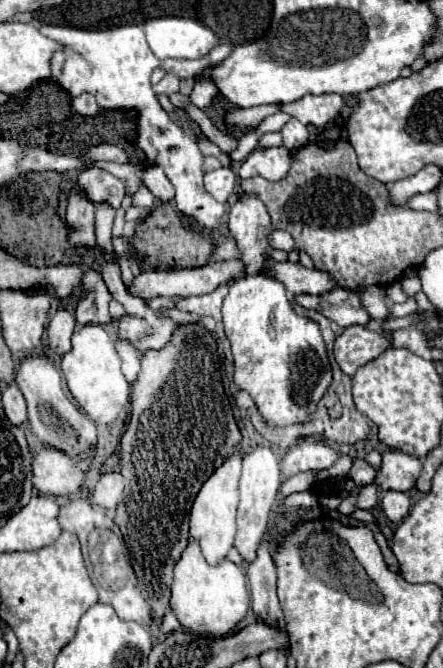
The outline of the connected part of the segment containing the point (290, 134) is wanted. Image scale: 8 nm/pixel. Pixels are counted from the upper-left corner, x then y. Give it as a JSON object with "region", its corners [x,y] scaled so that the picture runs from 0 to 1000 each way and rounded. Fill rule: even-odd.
{"region":[[[655,178],[632,193],[632,199],[637,199],[637,208],[641,208],[641,220],[655,223],[655,226],[664,226],[664,223],[673,223],[673,220],[695,214],[695,193],[673,178]]]}

